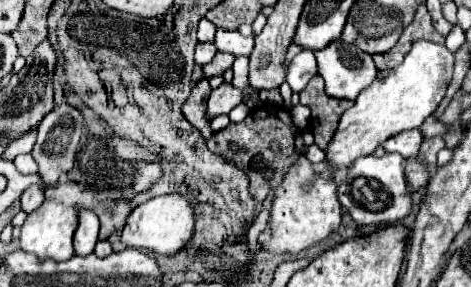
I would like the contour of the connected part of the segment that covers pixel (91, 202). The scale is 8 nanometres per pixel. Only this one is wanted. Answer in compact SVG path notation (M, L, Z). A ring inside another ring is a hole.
M135 161L133 163L135 171L133 171L133 185L129 185L127 189L119 191L119 189L95 189L95 187L85 187L81 189L79 183L63 179L59 185L55 187L47 187L45 189L45 201L43 205L29 213L23 227L21 227L21 249L27 253L35 253L41 259L55 259L55 261L67 261L75 255L73 251L73 233L79 225L79 209L91 209L99 215L101 221L101 231L99 231L99 239L109 239L113 233L121 231L123 225L127 223L127 217L131 213L131 201L151 189L161 177L163 177L163 167L161 163L143 163L143 161Z

